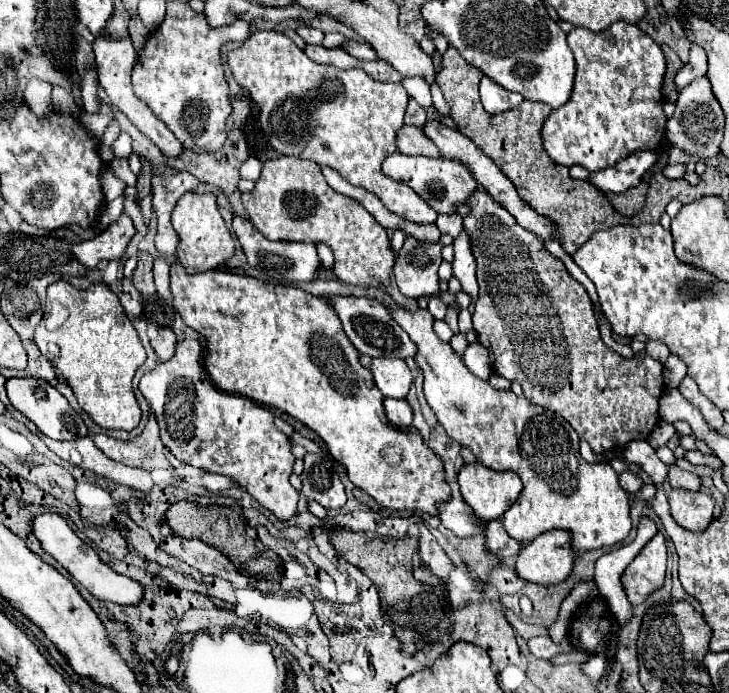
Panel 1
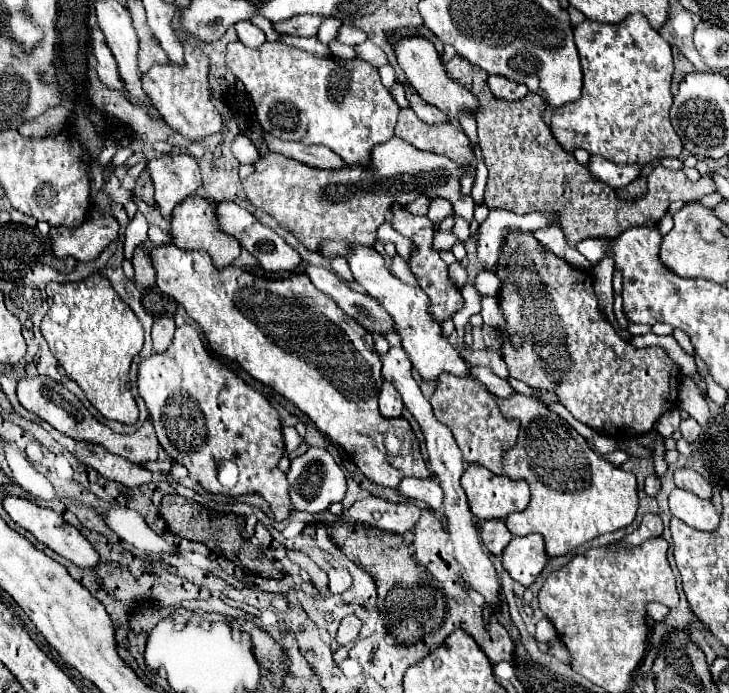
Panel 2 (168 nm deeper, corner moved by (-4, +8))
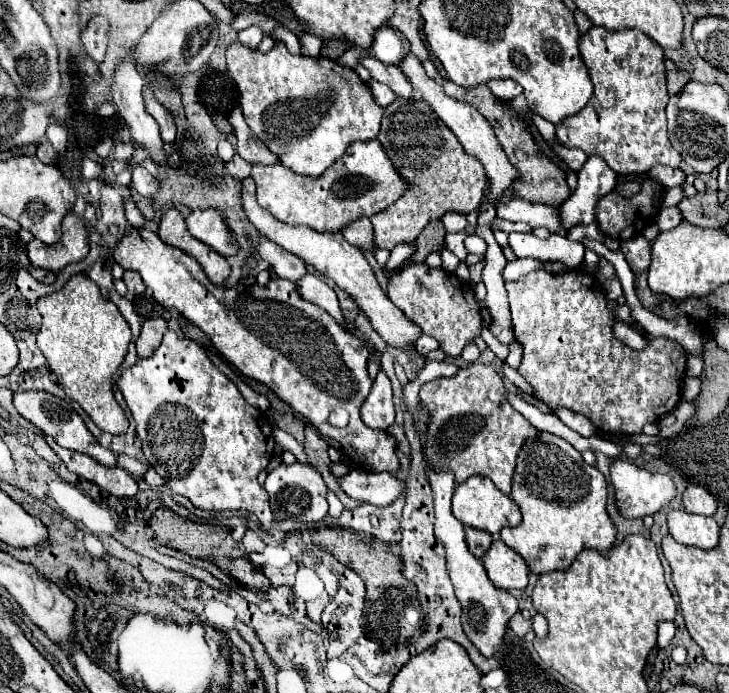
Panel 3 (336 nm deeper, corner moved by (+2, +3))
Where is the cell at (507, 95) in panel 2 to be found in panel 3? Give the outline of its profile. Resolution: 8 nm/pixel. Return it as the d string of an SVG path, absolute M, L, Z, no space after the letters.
M491 80L487 86L497 98L503 98L503 100L511 100L523 92L523 88L513 80Z

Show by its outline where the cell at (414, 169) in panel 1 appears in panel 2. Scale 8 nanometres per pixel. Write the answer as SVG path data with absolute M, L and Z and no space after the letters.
M393 137L387 143L373 147L371 165L367 169L361 167L345 167L341 171L331 169L315 169L309 165L303 165L295 159L283 157L279 153L267 153L255 163L255 173L243 179L243 191L247 195L247 201L255 207L263 209L271 217L279 221L279 225L289 231L305 249L319 251L319 241L347 241L351 245L365 245L373 247L377 241L377 227L383 225L385 215L391 207L391 203L411 203L417 199L417 195L427 197L445 197L453 205L453 213L457 217L463 217L465 221L473 219L473 199L469 195L461 193L461 179L467 169L463 165L455 165L445 155L435 155L427 151L417 151L407 141Z

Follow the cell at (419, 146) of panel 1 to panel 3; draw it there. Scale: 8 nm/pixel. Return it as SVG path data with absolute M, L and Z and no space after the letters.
M395 98L383 112L377 140L409 188L393 206L371 218L375 248L393 250L401 242L413 242L431 220L439 220L447 212L471 214L477 210L485 192L485 170L473 156L461 150L457 136L429 110L423 98Z

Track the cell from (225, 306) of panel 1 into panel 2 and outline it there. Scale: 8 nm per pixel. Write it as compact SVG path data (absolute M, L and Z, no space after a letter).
M169 245L169 247L151 247L151 259L153 259L153 267L155 267L155 271L157 271L157 285L159 285L159 289L161 289L165 295L173 297L177 303L181 303L181 305L185 307L187 315L201 327L201 331L203 331L203 335L205 335L205 339L207 339L211 351L213 351L215 355L219 355L219 357L231 361L231 363L237 363L237 365L239 365L243 371L247 371L253 379L261 381L263 385L275 389L279 395L283 395L285 399L289 399L291 403L295 403L295 405L297 405L297 407L299 407L299 409L319 427L319 431L321 431L329 441L341 445L341 447L351 455L353 463L363 471L363 475L365 475L369 481L373 481L373 483L377 483L377 485L381 485L381 487L391 487L391 489L395 489L395 487L399 485L399 481L403 481L403 477L415 477L415 479L431 479L431 477L433 477L431 471L427 469L427 463L425 463L421 451L419 451L419 441L417 441L417 439L413 439L413 451L411 451L409 455L405 455L405 457L391 457L391 455L387 455L385 445L383 445L383 435L385 435L387 431L403 431L403 433L407 431L407 433L411 433L413 429L411 429L411 425L409 425L407 419L403 419L403 417L399 417L399 419L387 419L387 417L383 417L383 415L379 413L379 409L377 409L377 395L379 395L379 389L381 389L381 385L383 385L383 379L381 379L381 359L379 359L379 355L377 355L377 351L375 351L375 347L373 347L373 337L371 337L359 323L345 323L345 315L343 315L343 313L339 313L339 311L333 313L333 311L335 311L333 299L327 297L325 293L319 293L319 291L313 287L311 279L309 279L305 273L291 275L291 279L269 281L269 279L255 277L255 275L251 275L251 273L247 273L247 271L243 271L243 269L239 269L239 267L233 267L233 265L227 265L227 267L223 267L223 269L217 269L215 263L211 261L211 257L207 257L207 253L183 251L183 249L179 249L179 247L175 247L175 245Z

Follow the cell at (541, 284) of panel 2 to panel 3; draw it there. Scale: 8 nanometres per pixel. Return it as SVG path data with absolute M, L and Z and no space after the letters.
M543 270L527 274L517 281L506 282L505 288L511 306L515 340L523 346L523 364L519 372L535 388L539 400L549 406L565 406L573 412L591 418L595 428L613 436L639 434L645 424L657 422L663 414L673 412L673 404L681 402L681 380L685 376L687 352L685 348L663 336L645 334L647 348L631 350L613 336L617 310L607 308L601 282L581 270L569 270L563 276L553 276Z

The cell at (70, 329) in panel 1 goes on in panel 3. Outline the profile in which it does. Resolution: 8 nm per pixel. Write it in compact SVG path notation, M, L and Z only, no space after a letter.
M75 274L61 290L39 298L37 308L42 316L37 346L45 354L57 384L63 386L65 394L75 400L103 432L125 434L129 422L113 398L111 376L127 354L131 330L117 306L101 296L93 280L85 274Z

